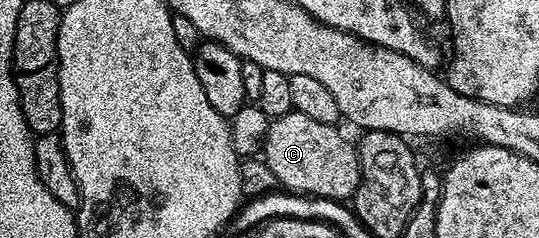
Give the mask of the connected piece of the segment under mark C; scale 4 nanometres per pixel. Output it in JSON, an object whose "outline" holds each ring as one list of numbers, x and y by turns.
{"outline":[[290,112,281,117,269,120,268,130,264,133,262,154,272,177,277,181,277,186,291,191,296,195,310,197,324,197,327,201,347,202,356,196,356,189,360,186,360,155,355,144,352,145,339,133,336,125,317,123,310,119,310,115]]}

